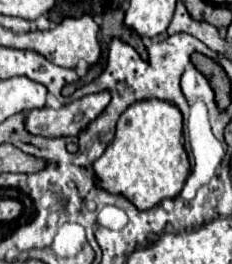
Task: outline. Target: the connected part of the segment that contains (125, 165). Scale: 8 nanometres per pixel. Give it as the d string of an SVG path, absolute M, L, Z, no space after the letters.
M157 97L129 105L119 117L115 139L93 167L105 191L127 197L137 209L151 209L163 199L177 197L189 175L189 157L183 143L183 115L177 105L159 101Z

